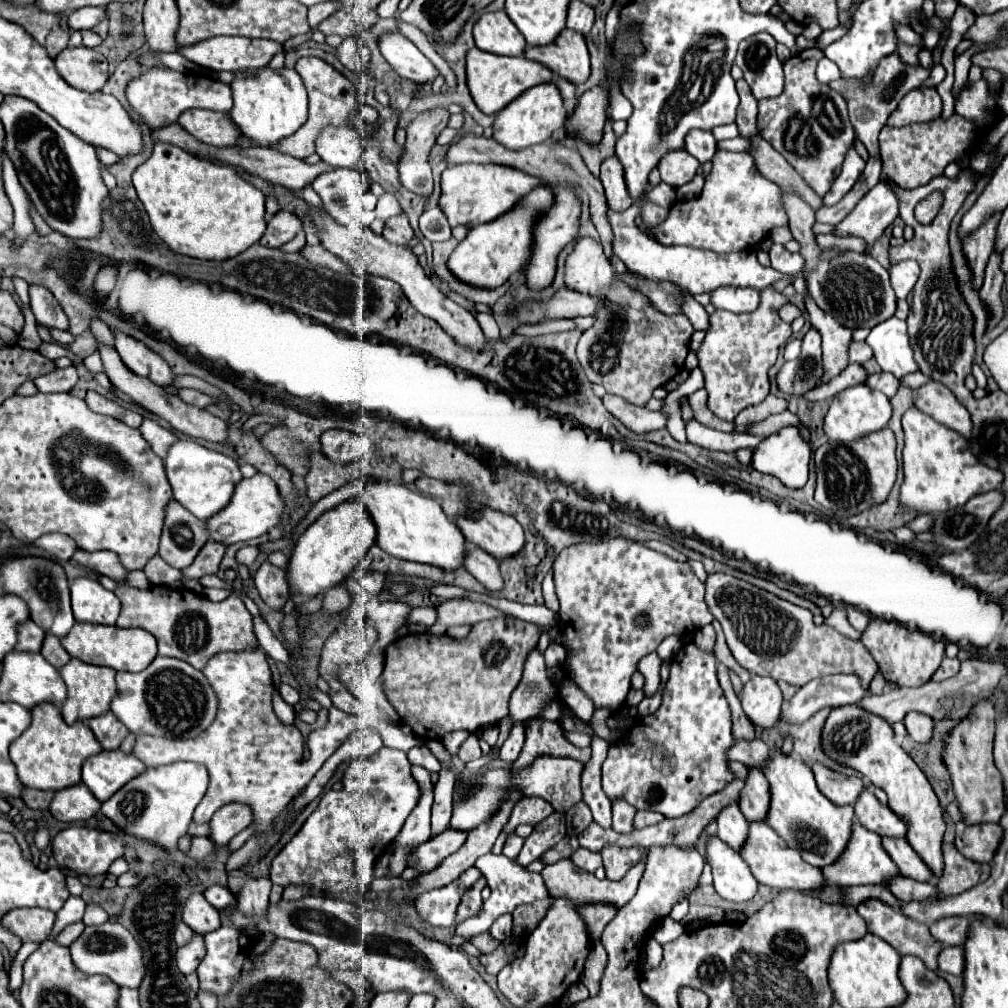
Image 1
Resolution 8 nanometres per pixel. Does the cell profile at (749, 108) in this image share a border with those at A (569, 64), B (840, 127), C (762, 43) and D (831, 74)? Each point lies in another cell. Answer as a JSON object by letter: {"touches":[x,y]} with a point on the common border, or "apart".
{"A":"apart","B":{"touches":[756,119]},"C":{"touches":[750,89]},"D":"apart"}

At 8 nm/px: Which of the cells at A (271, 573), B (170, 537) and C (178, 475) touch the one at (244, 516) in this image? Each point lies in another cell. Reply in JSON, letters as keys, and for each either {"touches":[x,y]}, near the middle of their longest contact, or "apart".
{"A":"apart","B":{"touches":[206,530]},"C":{"touches":[226,503]}}

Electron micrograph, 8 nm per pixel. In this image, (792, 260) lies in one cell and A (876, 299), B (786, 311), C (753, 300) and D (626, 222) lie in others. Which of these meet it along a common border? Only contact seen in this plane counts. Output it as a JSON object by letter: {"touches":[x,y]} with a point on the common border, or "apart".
{"A":{"touches":[803,259]},"B":"apart","C":"apart","D":{"touches":[784,273]}}

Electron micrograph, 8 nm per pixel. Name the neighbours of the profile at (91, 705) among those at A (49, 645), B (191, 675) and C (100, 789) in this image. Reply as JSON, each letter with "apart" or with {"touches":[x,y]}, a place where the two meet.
{"A":{"touches":[65,664]},"B":{"touches":[116,690]},"C":"apart"}

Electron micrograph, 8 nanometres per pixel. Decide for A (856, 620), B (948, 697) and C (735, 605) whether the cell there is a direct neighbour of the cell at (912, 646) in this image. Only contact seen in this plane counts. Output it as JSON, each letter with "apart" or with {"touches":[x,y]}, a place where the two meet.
{"A":{"touches":[866,625]},"B":{"touches":[911,687]},"C":{"touches":[870,653]}}

